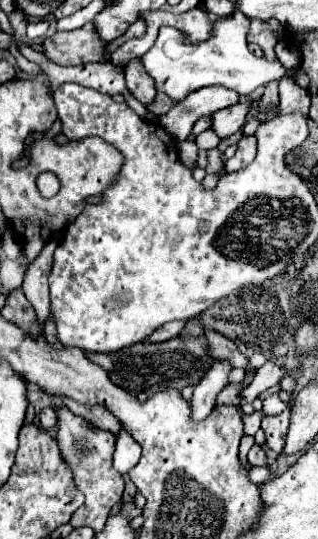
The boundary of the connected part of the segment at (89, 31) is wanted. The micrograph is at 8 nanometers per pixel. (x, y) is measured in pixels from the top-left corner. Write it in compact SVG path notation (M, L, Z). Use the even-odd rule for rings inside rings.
M93 22L79 30L57 32L45 42L45 56L61 66L77 66L89 62L107 62L107 42L99 36Z

